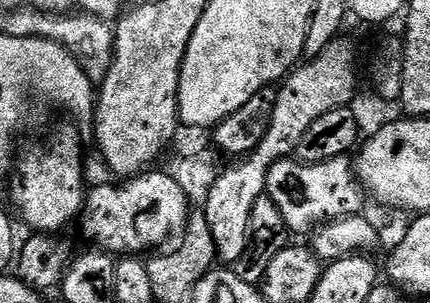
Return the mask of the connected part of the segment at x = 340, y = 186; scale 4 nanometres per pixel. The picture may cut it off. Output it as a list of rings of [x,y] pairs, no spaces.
[[[349,155],[319,164],[304,164],[297,158],[278,160],[266,174],[265,195],[276,202],[291,233],[309,233],[315,226],[339,220],[342,216],[357,216],[363,211],[364,189],[358,183],[358,174]]]

